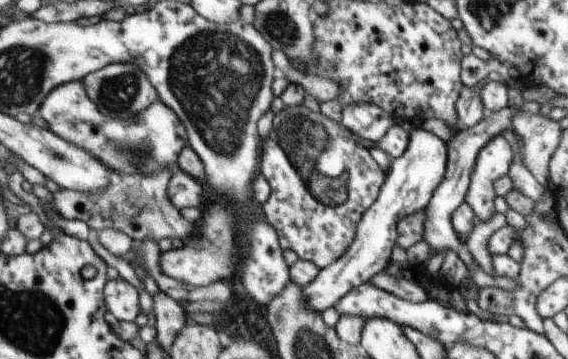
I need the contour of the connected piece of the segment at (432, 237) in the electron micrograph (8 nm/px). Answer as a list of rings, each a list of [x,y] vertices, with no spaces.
[[[522,102],[518,105],[508,105],[505,109],[501,108],[495,113],[486,113],[484,118],[481,119],[477,125],[469,127],[469,129],[459,130],[456,134],[447,142],[449,147],[448,154],[448,171],[446,173],[446,178],[439,189],[433,194],[431,201],[427,206],[424,207],[424,211],[428,212],[428,219],[426,220],[426,234],[424,240],[429,243],[429,249],[431,249],[431,255],[439,255],[443,251],[453,250],[461,258],[461,261],[465,263],[469,275],[473,277],[473,281],[479,288],[485,286],[497,286],[502,290],[512,291],[518,289],[518,284],[514,279],[509,277],[497,276],[493,277],[484,272],[484,269],[477,265],[474,261],[474,257],[469,251],[468,245],[461,243],[457,233],[453,229],[451,224],[453,212],[466,201],[467,188],[469,187],[470,177],[472,170],[474,169],[475,160],[479,151],[497,135],[501,135],[503,131],[507,129],[512,129],[513,115],[519,114],[521,111]]]

